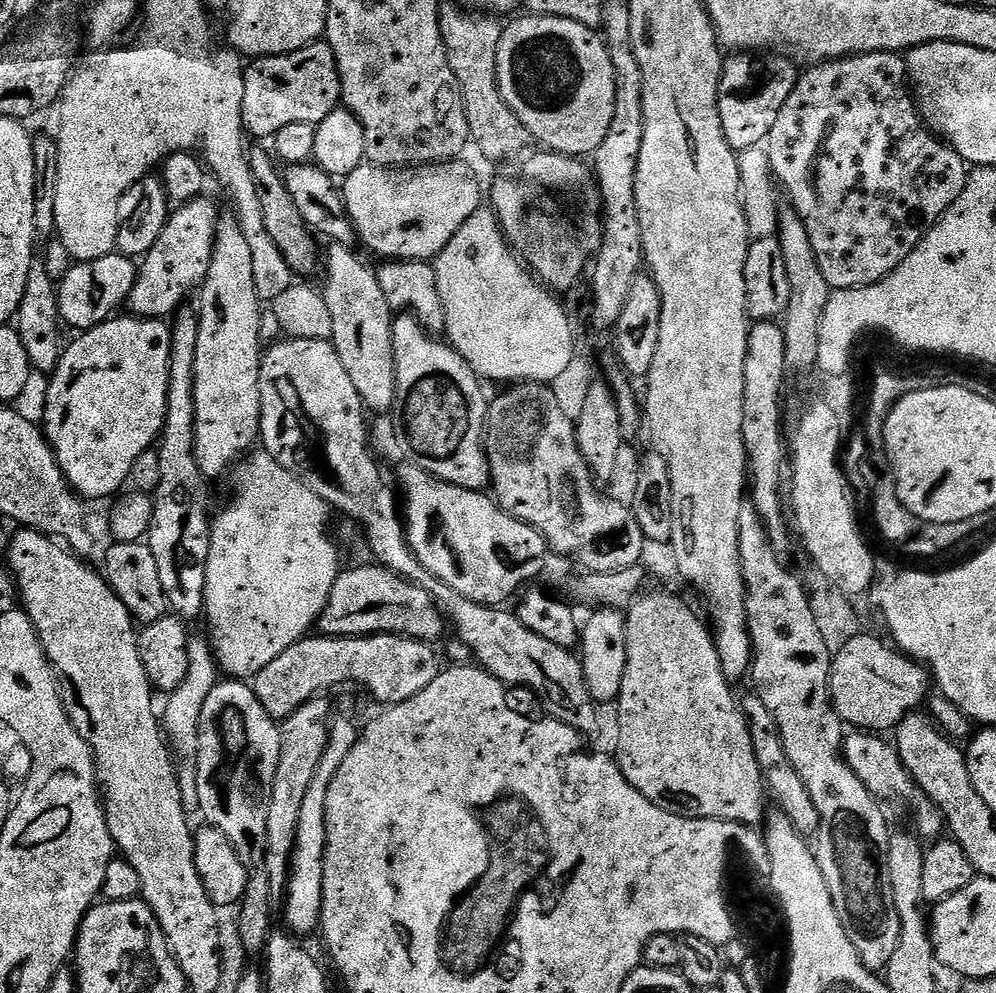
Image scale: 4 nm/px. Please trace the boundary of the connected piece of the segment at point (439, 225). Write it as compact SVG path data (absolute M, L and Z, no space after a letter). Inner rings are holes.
M459 159L442 164L422 164L419 166L393 166L381 168L378 164L360 164L349 176L343 177L342 191L348 219L356 229L359 243L364 243L376 256L390 260L426 260L439 256L448 245L450 238L458 234L462 222L470 214L482 207L480 200L480 180L468 164L460 164Z

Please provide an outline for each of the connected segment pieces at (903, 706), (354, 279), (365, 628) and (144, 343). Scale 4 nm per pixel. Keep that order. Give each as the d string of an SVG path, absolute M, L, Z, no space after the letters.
M859 632L833 655L829 684L832 705L840 720L849 727L856 727L853 729L891 731L931 695L932 679L927 667L885 644L870 634Z
M329 243L326 255L322 260L322 272L328 277L324 280L322 295L328 307L328 323L330 339L338 350L338 358L342 358L342 366L346 366L346 374L354 381L354 390L362 398L365 409L387 413L396 400L396 367L394 366L394 346L392 345L392 321L394 313L386 302L386 294L382 294L382 286L378 286L375 271L367 268L351 251L347 244Z
M367 562L361 568L345 567L334 582L330 590L330 598L324 607L318 621L318 632L322 636L374 636L377 634L391 634L393 636L410 636L413 640L436 642L436 639L446 629L444 615L438 610L434 598L418 585L411 584L389 568L382 567L375 562Z
M113 315L111 318L102 321L98 326L81 331L77 335L80 337L69 348L67 345L61 351L60 360L56 363L55 370L50 373L48 393L45 398L45 416L42 423L44 436L56 456L57 464L61 468L61 474L67 480L71 491L87 498L89 501L115 497L128 484L130 466L134 466L134 461L138 459L138 454L149 451L159 441L160 434L164 430L164 419L166 418L166 394L168 393L170 346L172 345L171 327L163 319L146 320L143 316L120 315Z

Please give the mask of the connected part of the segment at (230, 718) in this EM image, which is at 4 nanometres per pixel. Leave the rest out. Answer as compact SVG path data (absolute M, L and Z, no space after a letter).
M235 678L217 681L210 692L206 703L202 706L199 718L198 754L196 755L196 773L198 774L198 802L199 815L205 816L211 827L222 830L226 838L230 838L230 846L238 854L242 866L246 866L248 881L246 894L239 905L240 921L236 924L236 932L240 935L240 944L256 956L265 951L268 937L274 931L272 925L272 907L274 901L270 894L270 878L266 878L266 814L268 813L268 799L272 796L274 774L278 774L278 762L282 750L279 723L270 718L262 704L258 701L251 685Z

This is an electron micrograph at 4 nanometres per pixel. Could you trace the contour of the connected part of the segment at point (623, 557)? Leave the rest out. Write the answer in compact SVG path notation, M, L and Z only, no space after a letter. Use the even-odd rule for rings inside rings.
M527 382L505 388L508 389L497 400L489 403L484 425L484 455L488 457L490 492L496 503L506 514L534 526L553 553L580 556L584 552L588 572L617 572L637 567L646 547L642 526L638 526L625 501L623 504L620 500L611 500L596 489L597 481L578 450L573 417L564 413L559 398L551 392L553 389L546 384ZM567 476L572 484L556 484L556 480L564 480Z

